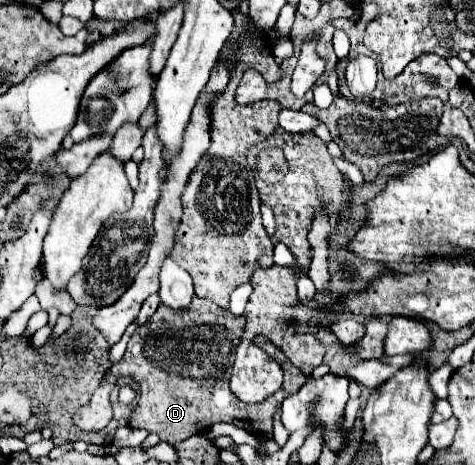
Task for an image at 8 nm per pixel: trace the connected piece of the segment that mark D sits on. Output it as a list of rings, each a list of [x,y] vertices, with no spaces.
[[[197,296],[183,312],[173,312],[161,304],[151,320],[131,334],[125,358],[107,370],[109,376],[103,378],[99,388],[105,386],[111,390],[121,376],[131,376],[141,392],[139,404],[131,416],[131,428],[153,432],[169,444],[183,442],[217,422],[231,422],[247,432],[273,438],[273,416],[281,396],[273,394],[271,404],[241,406],[241,400],[229,390],[229,358],[235,348],[233,344],[241,340],[243,330],[243,316],[233,316],[231,310],[219,308]]]

